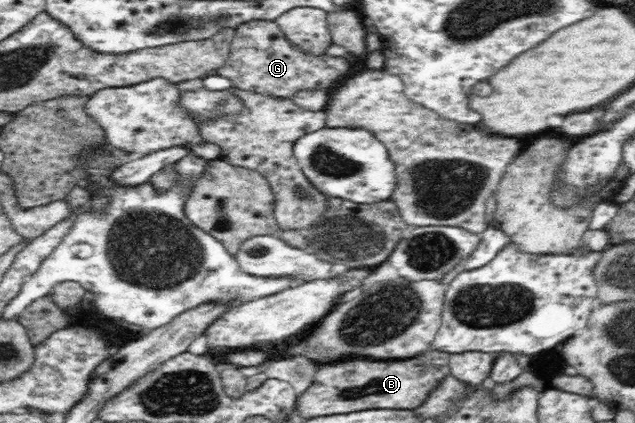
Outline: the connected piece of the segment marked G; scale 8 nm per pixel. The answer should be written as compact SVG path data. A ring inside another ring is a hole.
M249 20L235 28L231 54L226 64L216 71L241 90L292 100L299 90L333 88L349 72L349 62L345 57L337 58L327 53L321 56L305 53L283 35L275 20Z

